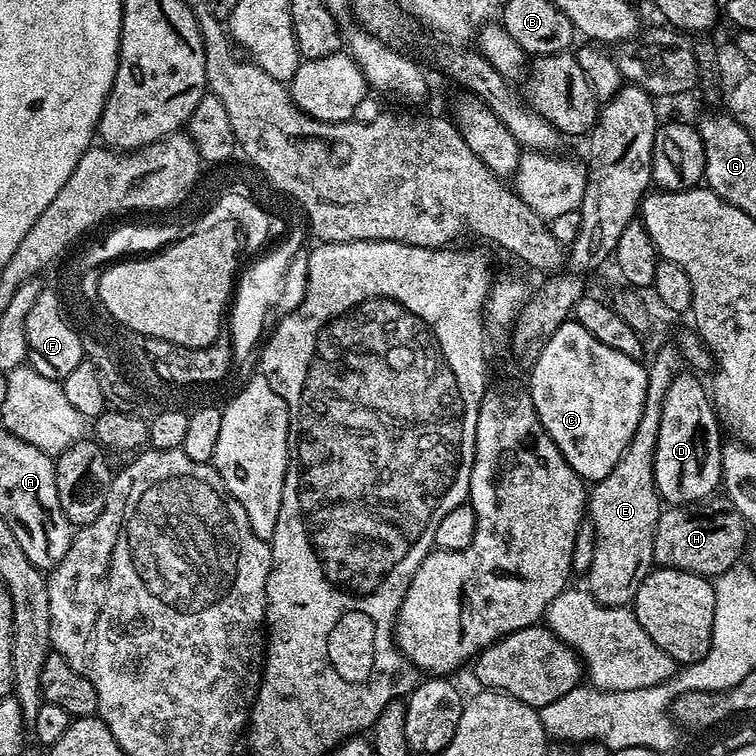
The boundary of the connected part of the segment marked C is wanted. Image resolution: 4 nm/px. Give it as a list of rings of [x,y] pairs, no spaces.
[[[569,318],[554,330],[546,342],[545,348],[530,369],[530,375],[532,377],[526,380],[526,387],[533,398],[534,410],[537,411],[537,416],[541,420],[546,434],[557,444],[558,450],[565,456],[566,462],[585,482],[595,482],[606,478],[606,474],[610,474],[610,470],[614,470],[618,458],[622,458],[622,450],[626,450],[630,438],[634,438],[634,429],[638,426],[638,418],[642,418],[642,406],[646,402],[646,386],[648,385],[647,367],[639,360],[626,358],[626,354],[618,354],[618,350],[610,350],[610,346],[602,346],[602,342],[598,342],[598,338],[594,338],[594,334],[588,333],[583,326],[578,326],[576,320]]]

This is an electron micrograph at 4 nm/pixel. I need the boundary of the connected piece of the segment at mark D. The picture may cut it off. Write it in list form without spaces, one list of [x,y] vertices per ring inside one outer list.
[[[683,372],[670,384],[662,404],[662,421],[659,422],[658,442],[655,448],[655,484],[661,499],[672,506],[699,503],[709,499],[721,485],[721,446],[722,428],[716,415],[715,405],[711,401],[707,387],[702,386],[695,373]]]

